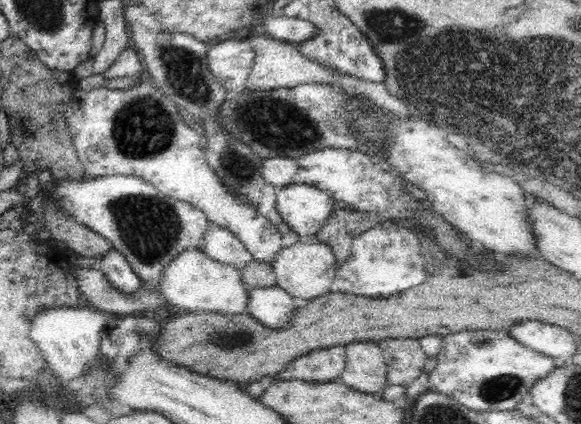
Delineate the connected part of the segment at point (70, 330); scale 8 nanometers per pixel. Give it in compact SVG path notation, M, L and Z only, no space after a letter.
M45 308L33 316L29 337L38 346L46 366L61 384L84 376L95 364L103 337L101 332L108 324L110 315L96 308Z

